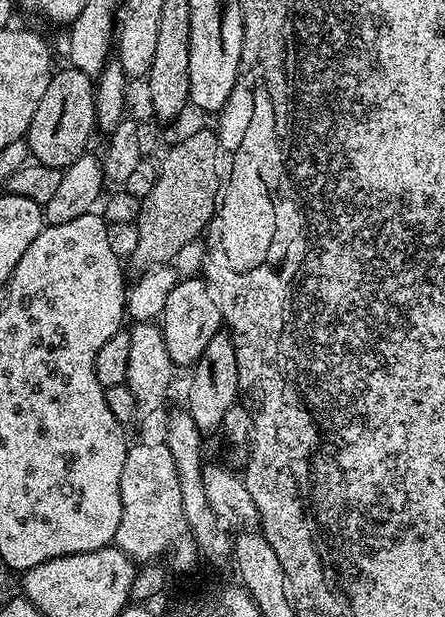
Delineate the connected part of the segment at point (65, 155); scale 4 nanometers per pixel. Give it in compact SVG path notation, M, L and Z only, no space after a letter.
M64 65L56 70L49 81L49 89L37 101L37 109L33 113L33 121L29 121L29 129L26 133L27 148L31 150L31 159L41 165L49 165L64 169L73 165L88 150L87 142L91 134L96 134L95 126L95 85L92 76L81 73L81 69Z

